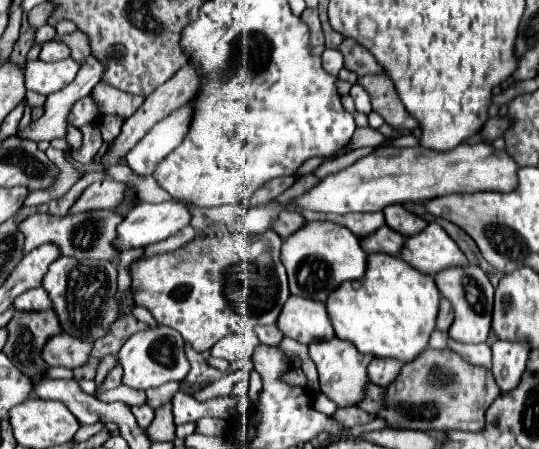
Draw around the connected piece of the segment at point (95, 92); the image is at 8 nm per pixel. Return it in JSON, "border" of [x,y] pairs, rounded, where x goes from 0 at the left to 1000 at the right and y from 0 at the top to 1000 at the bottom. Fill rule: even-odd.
{"border":[[[182,185],[171,198],[171,216],[189,243],[193,256],[223,256],[230,267],[249,254],[252,243],[263,234],[263,220],[256,212],[241,212],[230,203],[219,203],[197,185]]]}

